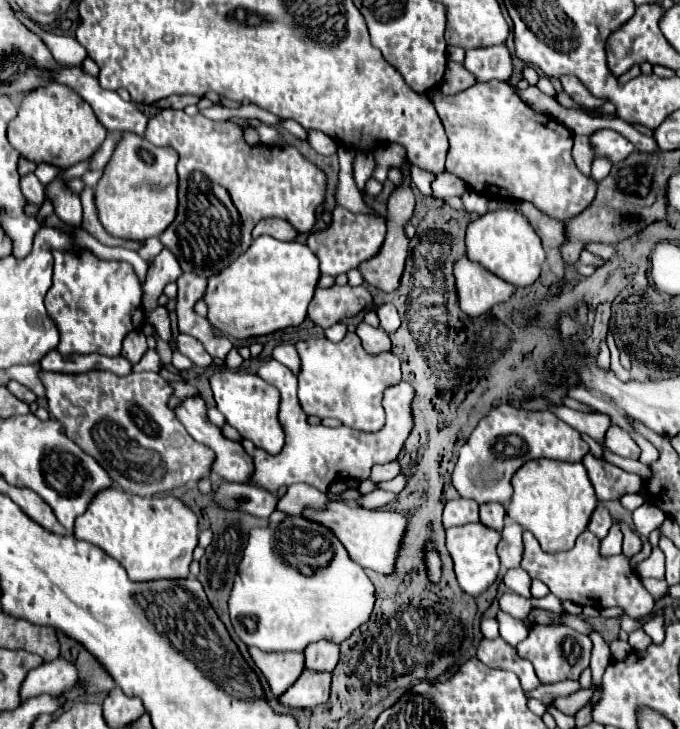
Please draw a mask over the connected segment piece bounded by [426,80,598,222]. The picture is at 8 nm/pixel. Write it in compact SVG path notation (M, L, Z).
M488 80L488 82L476 82L464 92L458 92L456 96L444 96L438 88L426 92L432 100L446 136L448 136L448 156L446 156L446 172L452 172L464 184L470 184L470 188L478 194L484 194L484 190L492 190L498 196L516 198L516 200L528 200L532 202L540 212L546 216L552 216L554 220L570 220L572 216L578 216L592 204L596 196L598 182L592 176L584 176L572 156L572 132L560 124L552 116L536 114L510 86L510 82L502 80Z

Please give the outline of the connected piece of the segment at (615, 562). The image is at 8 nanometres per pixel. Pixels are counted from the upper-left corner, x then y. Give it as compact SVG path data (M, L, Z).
M584 530L572 550L558 554L544 552L530 532L524 532L522 540L524 556L520 566L532 578L542 580L560 600L570 600L580 606L594 606L600 610L610 606L622 606L630 618L640 618L652 610L654 598L642 588L636 572L630 568L628 560L624 560L624 554L600 556L600 538L596 538L592 532Z

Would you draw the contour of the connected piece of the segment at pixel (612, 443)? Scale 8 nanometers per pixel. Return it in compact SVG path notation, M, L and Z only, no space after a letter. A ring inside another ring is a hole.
M610 424L610 428L606 430L606 436L600 444L606 450L610 450L612 454L618 454L618 456L624 456L624 458L638 460L638 456L640 456L639 446L624 428L620 428L616 424Z

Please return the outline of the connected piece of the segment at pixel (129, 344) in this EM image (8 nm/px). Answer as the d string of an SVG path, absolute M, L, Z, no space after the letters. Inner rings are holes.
M134 330L130 332L126 338L124 338L124 348L122 348L122 354L124 358L128 358L132 364L136 364L144 352L149 348L156 348L156 339L153 336L144 336L140 330ZM147 338L147 344L146 344Z

